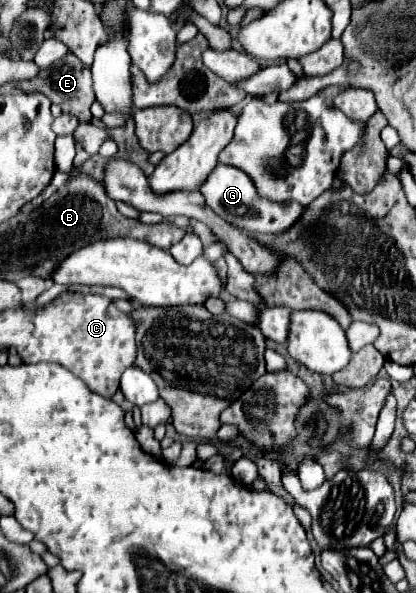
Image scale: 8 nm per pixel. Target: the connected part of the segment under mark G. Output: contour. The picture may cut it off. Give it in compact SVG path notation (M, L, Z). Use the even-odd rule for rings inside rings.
M217 164L215 170L209 174L205 184L199 188L199 192L205 196L205 202L227 222L245 228L249 232L261 232L261 234L277 234L287 230L299 216L301 216L301 204L295 200L285 200L285 204L277 204L271 200L265 200L257 196L257 186L245 172L233 166Z

